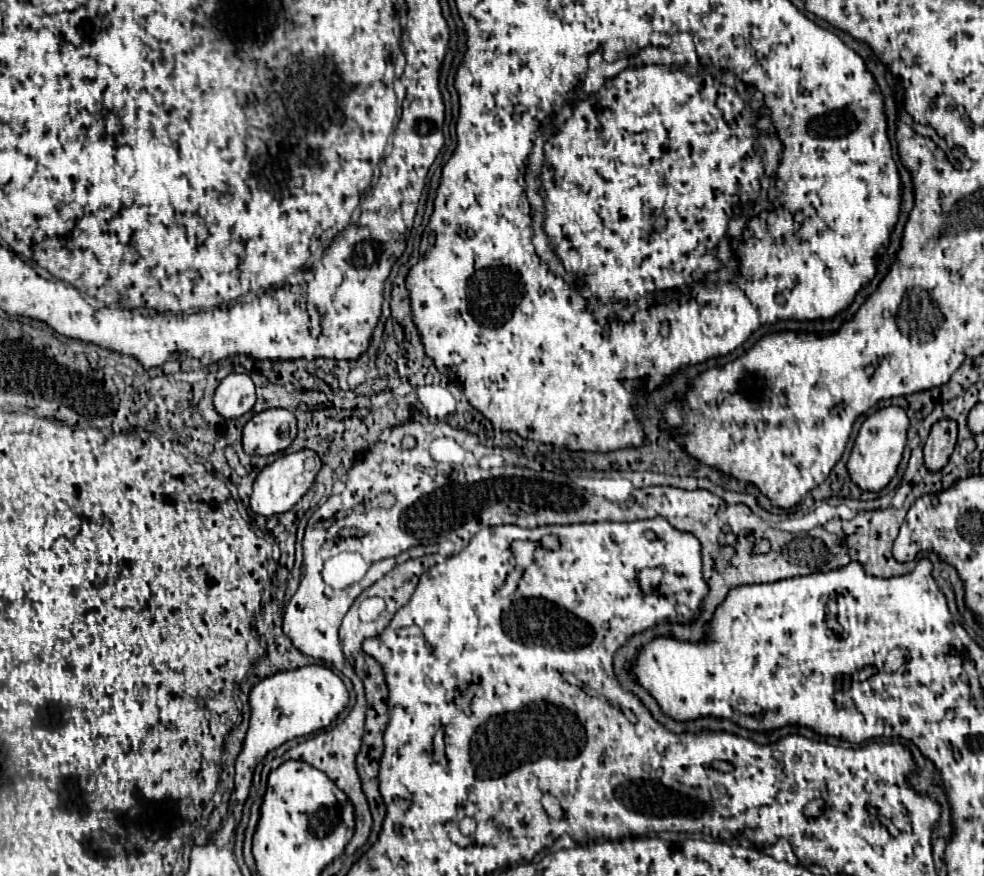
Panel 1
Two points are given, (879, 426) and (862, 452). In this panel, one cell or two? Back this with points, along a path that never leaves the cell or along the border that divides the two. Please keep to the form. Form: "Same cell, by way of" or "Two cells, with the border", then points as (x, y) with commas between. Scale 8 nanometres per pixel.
Same cell, by way of (882, 442)

